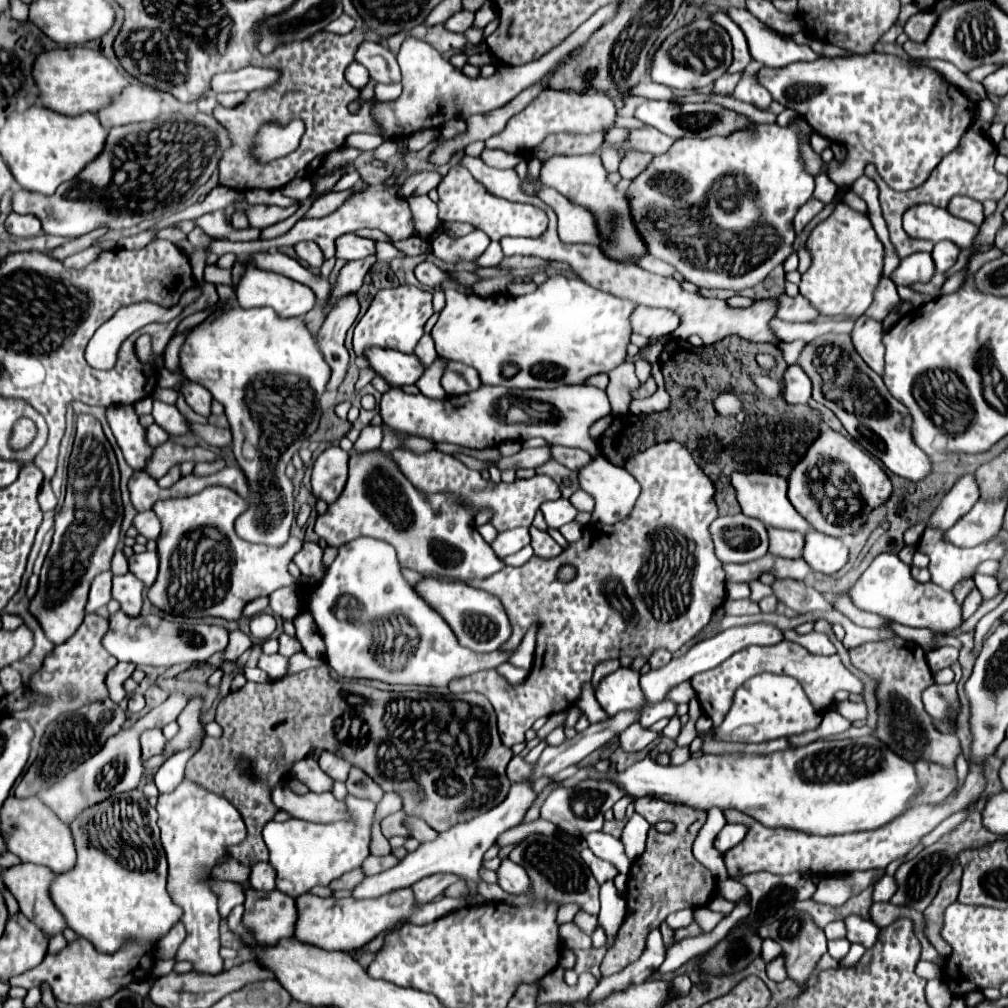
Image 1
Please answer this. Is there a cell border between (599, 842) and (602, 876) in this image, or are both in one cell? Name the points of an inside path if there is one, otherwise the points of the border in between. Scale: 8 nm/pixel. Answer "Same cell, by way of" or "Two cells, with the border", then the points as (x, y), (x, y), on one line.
Two cells, with the border (588, 847), (596, 856), (598, 856), (598, 858), (608, 861), (611, 865), (614, 865), (615, 869), (619, 870), (619, 872)

